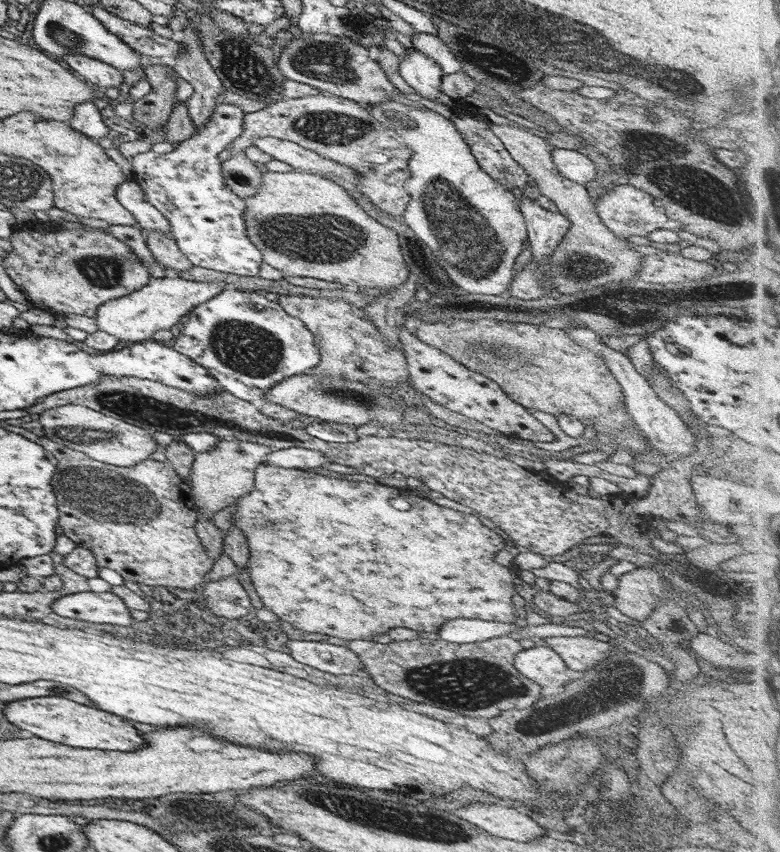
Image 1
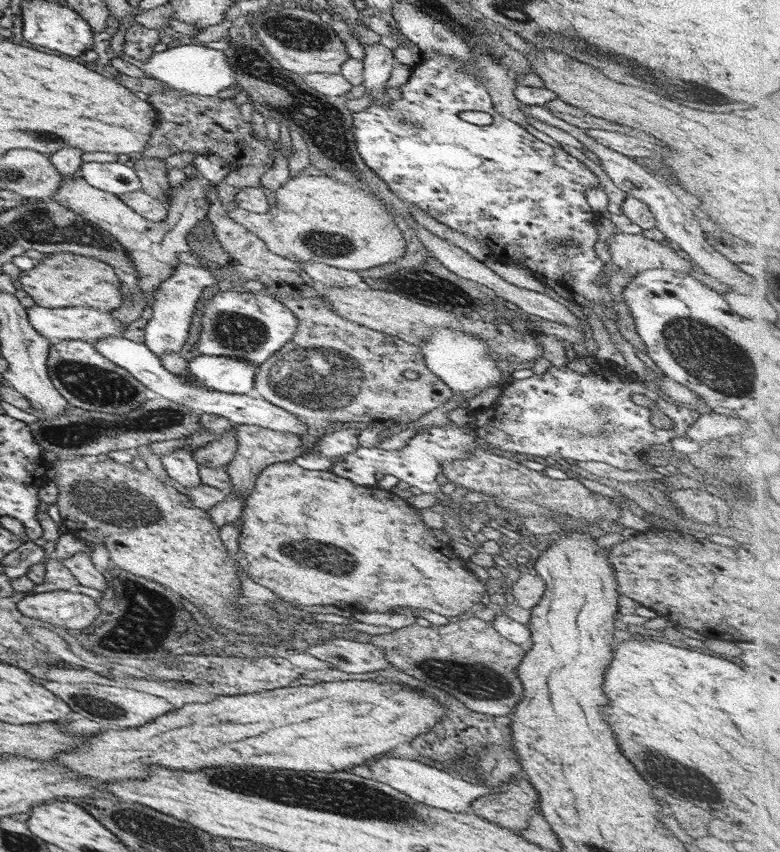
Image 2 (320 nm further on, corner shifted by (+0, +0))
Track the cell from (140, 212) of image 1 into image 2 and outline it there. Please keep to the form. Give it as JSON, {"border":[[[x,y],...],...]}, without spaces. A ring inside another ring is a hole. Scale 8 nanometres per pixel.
{"border":[[[118,162],[83,163],[78,174],[89,186],[115,196],[140,190],[140,182],[134,170]]]}

